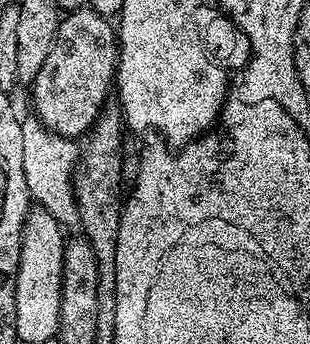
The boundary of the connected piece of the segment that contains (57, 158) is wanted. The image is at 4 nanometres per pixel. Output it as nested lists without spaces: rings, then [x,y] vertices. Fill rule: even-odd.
[[[35,117],[25,118],[20,124],[22,129],[22,165],[26,173],[29,196],[61,225],[75,224],[76,198],[72,192],[72,173],[80,161],[81,148],[76,139],[67,139],[43,127]]]

